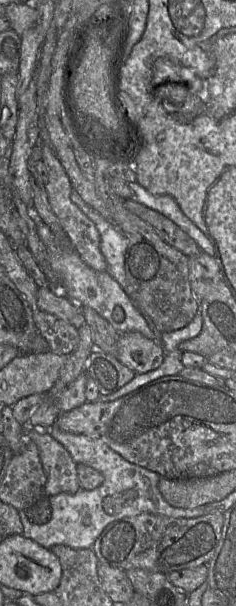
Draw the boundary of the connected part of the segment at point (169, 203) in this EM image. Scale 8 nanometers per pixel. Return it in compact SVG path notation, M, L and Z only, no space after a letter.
M138 182L128 183L130 189L133 191L133 198L135 201L158 211L183 231L185 231L199 246L202 252L214 256L215 249L212 242L205 236L205 234L181 211L176 200L169 195L153 195L143 188Z

